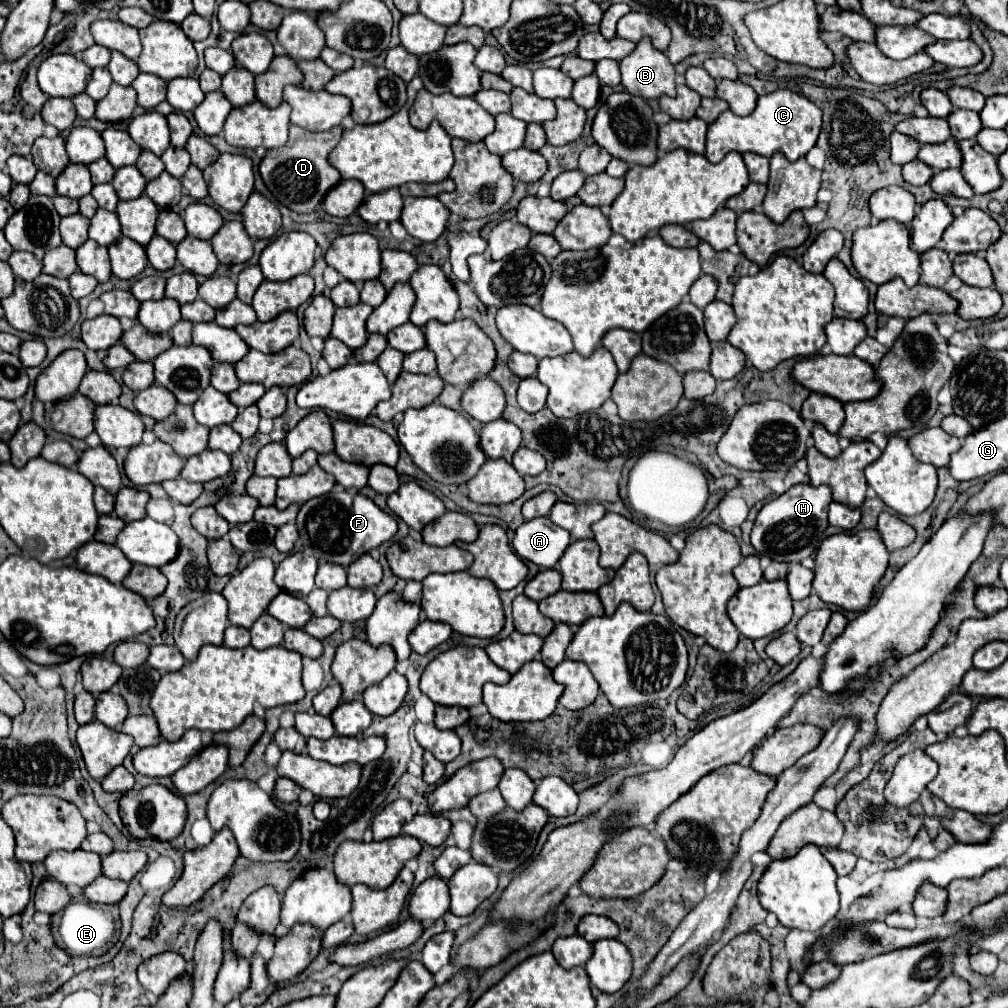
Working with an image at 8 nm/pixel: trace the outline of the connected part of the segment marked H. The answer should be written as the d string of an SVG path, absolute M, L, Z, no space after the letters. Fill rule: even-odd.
M794 484L782 496L762 506L752 528L752 546L758 554L770 556L776 562L800 562L806 556L812 556L824 540L824 530L828 528L830 502L832 490L828 486Z

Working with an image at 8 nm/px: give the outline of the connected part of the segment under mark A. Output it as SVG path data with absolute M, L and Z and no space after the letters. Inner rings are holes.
M548 516L544 518L534 518L534 520L528 520L524 522L518 530L516 530L516 536L514 536L514 550L516 554L522 558L522 560L528 560L528 562L534 562L536 566L540 568L554 568L560 560L560 556L564 554L564 550L568 548L570 544L570 536L568 532L564 532L564 528L558 528L556 524L552 524L552 520Z

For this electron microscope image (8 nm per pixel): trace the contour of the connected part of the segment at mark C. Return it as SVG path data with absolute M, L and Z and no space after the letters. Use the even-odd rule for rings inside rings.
M776 90L772 94L760 96L756 110L750 116L736 116L726 110L718 116L716 122L708 126L706 140L706 158L710 162L720 162L728 152L756 152L760 156L772 156L774 152L782 152L790 162L806 156L806 152L816 144L822 126L820 108L810 102L804 94L796 94L792 90Z

